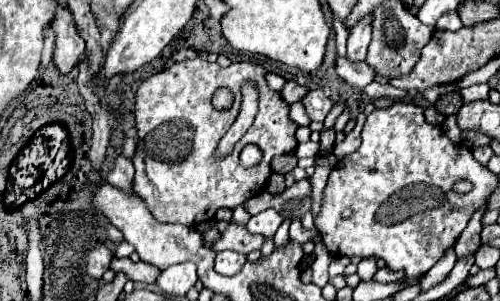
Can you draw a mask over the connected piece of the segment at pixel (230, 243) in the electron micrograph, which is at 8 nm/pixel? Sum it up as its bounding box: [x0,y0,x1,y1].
[212,223,266,253]

